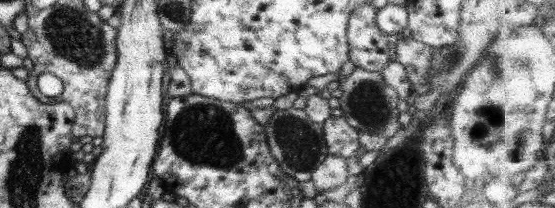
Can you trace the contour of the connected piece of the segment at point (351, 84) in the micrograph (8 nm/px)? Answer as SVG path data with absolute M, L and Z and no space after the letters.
M355 67L339 87L342 92L338 98L339 109L345 121L358 133L375 133L383 135L388 140L399 130L398 128L408 128L404 116L395 108L397 107L395 90L383 81L378 72Z

